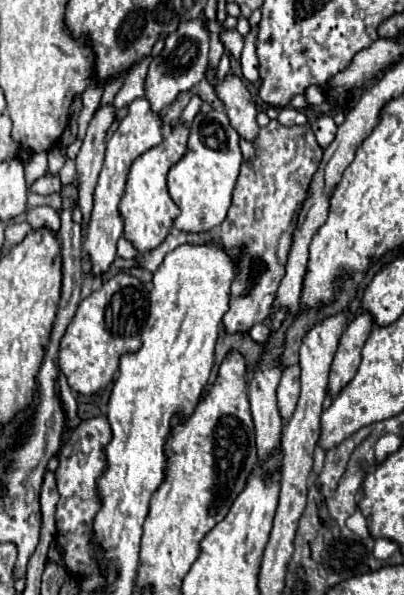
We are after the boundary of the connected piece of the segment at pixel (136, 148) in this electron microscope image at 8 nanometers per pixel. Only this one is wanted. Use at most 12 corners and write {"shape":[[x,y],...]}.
{"shape":[[146,96],[106,144],[84,250],[92,274],[116,258],[128,170],[162,142]]}

